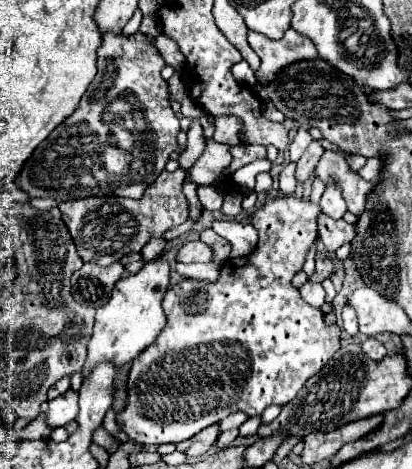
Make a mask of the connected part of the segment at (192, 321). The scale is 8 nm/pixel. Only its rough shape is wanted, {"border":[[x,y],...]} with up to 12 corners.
{"border":[[270,199],[254,253],[184,279],[120,431],[180,443],[292,401],[340,349],[292,285],[318,205]]}

